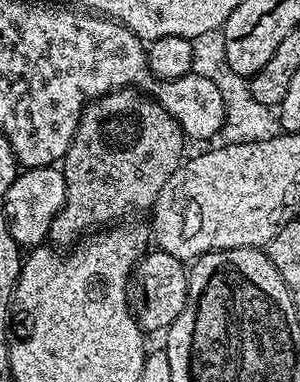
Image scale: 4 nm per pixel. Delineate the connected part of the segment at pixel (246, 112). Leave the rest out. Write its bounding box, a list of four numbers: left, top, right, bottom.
[191,29,282,144]

